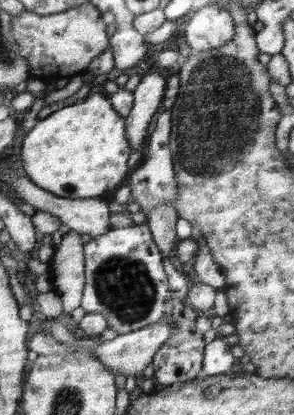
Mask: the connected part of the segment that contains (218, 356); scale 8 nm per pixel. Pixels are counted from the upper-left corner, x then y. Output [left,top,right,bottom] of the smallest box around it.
[198,335,236,379]

